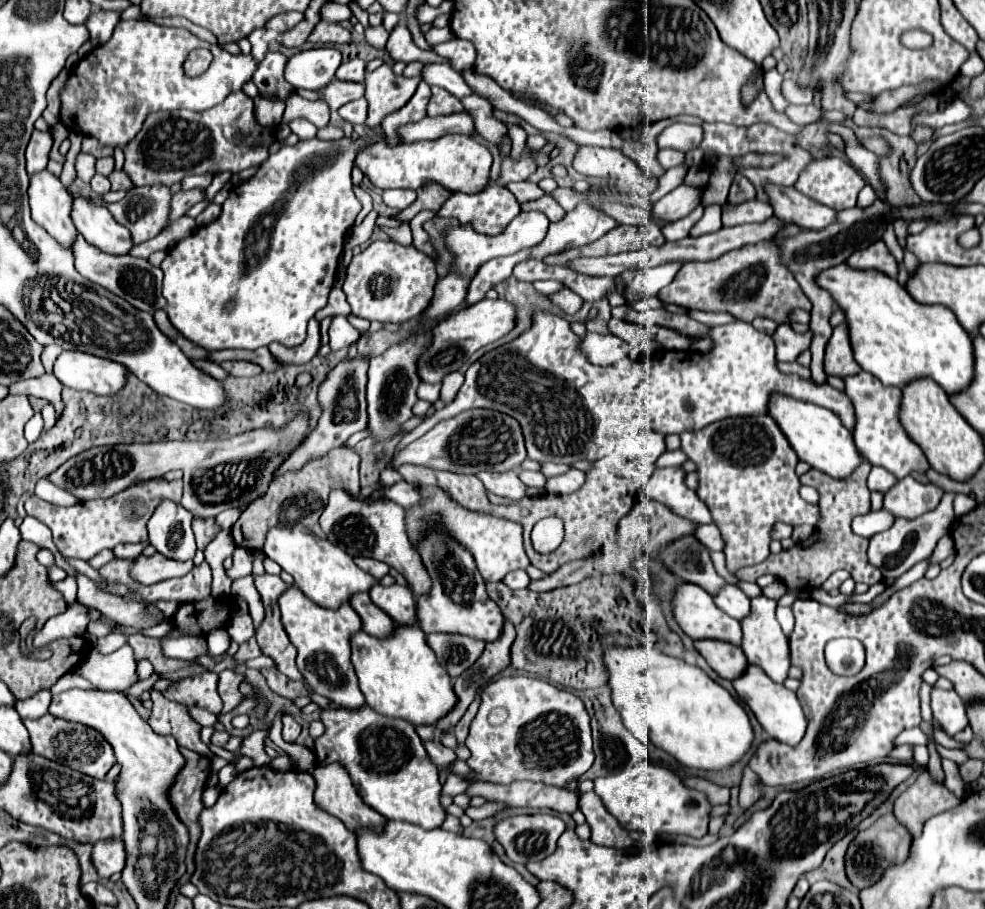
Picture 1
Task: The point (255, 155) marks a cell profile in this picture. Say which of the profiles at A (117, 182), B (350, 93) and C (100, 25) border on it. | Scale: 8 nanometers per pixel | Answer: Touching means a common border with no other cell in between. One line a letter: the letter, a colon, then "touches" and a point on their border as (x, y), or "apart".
A: touches (128, 177)
B: apart
C: apart

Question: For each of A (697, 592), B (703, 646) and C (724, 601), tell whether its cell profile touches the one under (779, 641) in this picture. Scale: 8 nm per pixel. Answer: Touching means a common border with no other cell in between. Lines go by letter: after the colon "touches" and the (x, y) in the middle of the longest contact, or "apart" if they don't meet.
A: touches (742, 634)
B: touches (745, 655)
C: touches (751, 613)

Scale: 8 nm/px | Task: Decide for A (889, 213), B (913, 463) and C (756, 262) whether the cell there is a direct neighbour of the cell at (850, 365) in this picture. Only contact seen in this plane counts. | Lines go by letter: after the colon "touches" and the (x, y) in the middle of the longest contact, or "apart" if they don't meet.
A: touches (824, 352)
B: touches (853, 373)
C: apart

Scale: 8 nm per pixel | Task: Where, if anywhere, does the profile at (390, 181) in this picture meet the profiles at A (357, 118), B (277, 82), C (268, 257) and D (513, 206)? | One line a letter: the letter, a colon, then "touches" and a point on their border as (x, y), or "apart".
A: apart
B: apart
C: touches (362, 146)
D: touches (469, 193)

